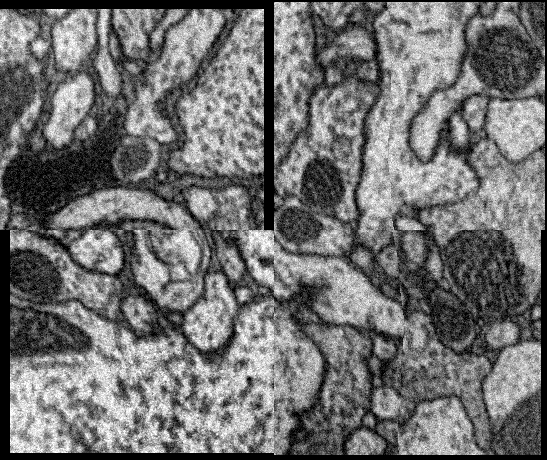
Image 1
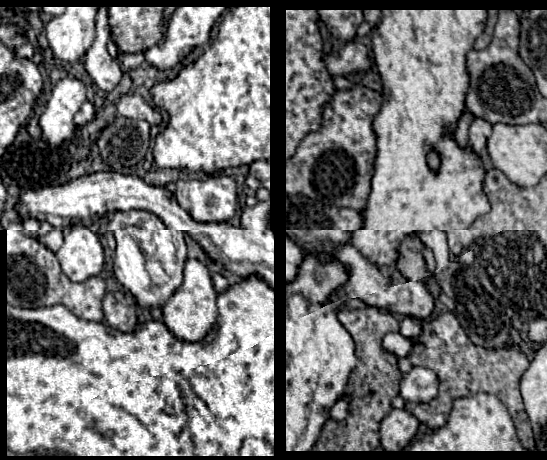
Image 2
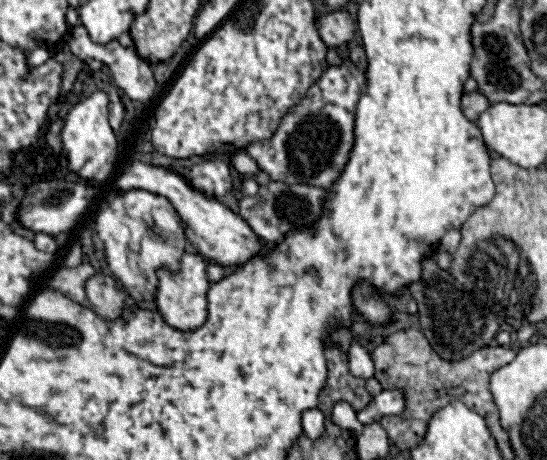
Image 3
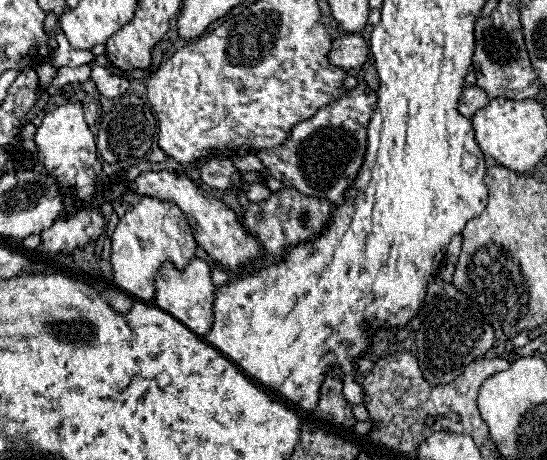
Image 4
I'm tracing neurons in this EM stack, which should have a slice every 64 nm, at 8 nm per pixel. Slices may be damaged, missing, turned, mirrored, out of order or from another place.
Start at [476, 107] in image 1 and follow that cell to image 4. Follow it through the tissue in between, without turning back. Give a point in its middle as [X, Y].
[473, 99]

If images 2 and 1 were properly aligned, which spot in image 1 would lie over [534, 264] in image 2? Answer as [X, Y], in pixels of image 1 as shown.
[501, 261]

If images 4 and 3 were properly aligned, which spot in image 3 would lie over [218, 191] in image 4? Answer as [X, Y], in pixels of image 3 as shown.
[210, 189]

